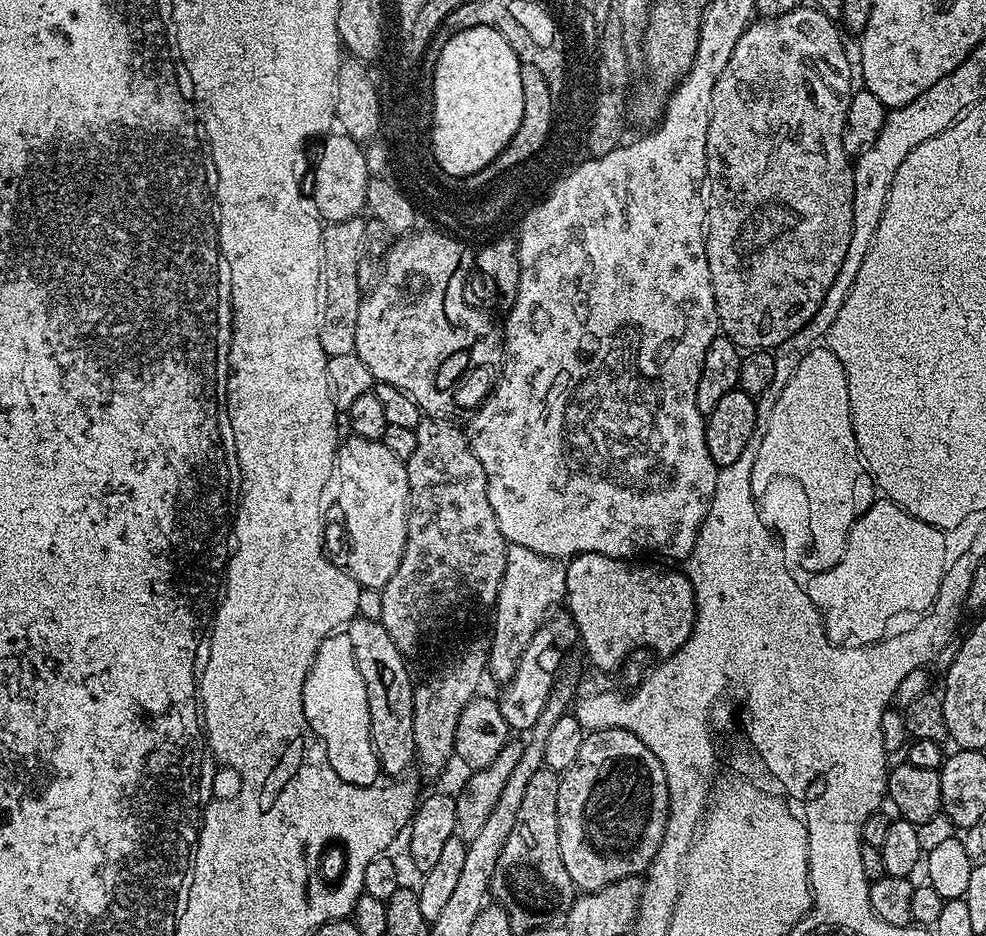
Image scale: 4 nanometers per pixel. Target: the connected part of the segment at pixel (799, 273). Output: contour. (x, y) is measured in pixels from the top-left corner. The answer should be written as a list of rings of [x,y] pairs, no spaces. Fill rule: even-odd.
[[[801,6],[790,10],[781,16],[770,16],[767,18],[757,19],[749,24],[748,28],[742,34],[742,38],[738,38],[738,46],[734,46],[734,54],[732,60],[726,62],[726,70],[724,76],[718,78],[716,83],[716,98],[712,102],[710,110],[710,130],[706,138],[706,154],[708,155],[708,174],[706,177],[706,254],[710,262],[710,274],[712,275],[712,289],[714,290],[714,298],[716,299],[716,313],[720,319],[720,332],[729,336],[736,347],[741,350],[775,350],[775,348],[792,334],[796,334],[798,330],[802,330],[804,326],[813,318],[815,312],[822,306],[826,294],[830,290],[830,286],[834,286],[834,278],[838,278],[838,274],[842,270],[842,262],[846,258],[846,250],[850,250],[850,238],[852,237],[852,219],[854,218],[854,210],[852,209],[852,199],[854,198],[854,178],[852,177],[852,164],[848,152],[842,146],[842,130],[846,126],[846,114],[848,107],[852,101],[852,93],[854,85],[852,85],[852,76],[854,80],[854,68],[847,64],[844,59],[848,54],[844,51],[844,40],[840,37],[841,29],[838,27],[837,21],[826,13],[821,12],[815,6]]]

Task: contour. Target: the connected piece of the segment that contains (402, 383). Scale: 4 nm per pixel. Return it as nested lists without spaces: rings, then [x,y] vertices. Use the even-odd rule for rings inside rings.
[[[444,230],[436,232],[413,231],[405,234],[395,241],[387,250],[384,258],[384,265],[380,277],[367,289],[366,295],[360,301],[358,310],[358,326],[356,327],[356,356],[366,362],[366,370],[370,370],[373,381],[389,384],[395,388],[401,388],[417,406],[421,413],[428,418],[452,418],[455,412],[471,413],[480,407],[487,400],[488,396],[484,388],[488,388],[488,380],[495,380],[492,376],[492,356],[488,356],[488,348],[484,348],[484,340],[480,340],[480,320],[476,320],[475,307],[468,305],[468,300],[464,297],[464,279],[468,276],[468,268],[473,267],[474,252],[463,244],[462,239],[449,234]]]

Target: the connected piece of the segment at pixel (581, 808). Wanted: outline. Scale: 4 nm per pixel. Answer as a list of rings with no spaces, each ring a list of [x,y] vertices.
[[[614,727],[587,733],[582,742],[582,750],[578,750],[578,758],[574,762],[574,766],[570,766],[563,772],[558,786],[558,842],[562,846],[562,862],[566,865],[566,870],[577,889],[584,894],[597,892],[606,886],[618,883],[622,878],[647,873],[652,859],[658,854],[659,847],[663,842],[667,818],[668,792],[666,774],[662,770],[662,762],[658,762],[658,758],[654,758],[654,754],[650,754],[647,746],[639,738],[634,738],[634,734],[630,734],[630,730],[618,730]]]

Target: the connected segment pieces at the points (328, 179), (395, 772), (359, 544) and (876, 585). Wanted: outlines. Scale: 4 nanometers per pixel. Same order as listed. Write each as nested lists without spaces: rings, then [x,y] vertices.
[[[343,134],[325,135],[322,143],[324,145],[320,153],[314,156],[314,167],[310,172],[310,199],[316,204],[316,212],[321,221],[328,224],[357,219],[361,215],[360,211],[365,211],[368,202],[370,175],[364,149],[357,141]]]
[[[357,615],[346,631],[350,636],[358,671],[365,682],[373,748],[380,760],[383,775],[388,775],[388,778],[403,777],[407,773],[404,771],[416,760],[416,744],[412,740],[414,680],[408,677],[408,668],[404,665],[405,653],[400,652],[398,646],[394,646],[394,638],[390,638],[390,634],[378,620]]]
[[[349,435],[344,445],[335,449],[336,467],[334,480],[340,483],[336,500],[340,503],[340,512],[344,515],[344,532],[348,535],[347,571],[361,589],[383,590],[386,582],[394,578],[398,562],[406,550],[408,537],[408,466],[384,445],[383,440],[370,440],[361,436]]]
[[[877,497],[867,511],[859,515],[852,527],[849,528],[846,546],[840,551],[840,556],[832,556],[832,564],[828,564],[826,574],[816,576],[816,580],[812,580],[812,592],[804,594],[804,600],[808,600],[808,608],[812,608],[812,612],[816,612],[816,624],[820,624],[820,636],[824,636],[824,644],[828,644],[828,648],[832,648],[832,652],[870,652],[876,651],[876,648],[880,648],[882,644],[891,643],[891,640],[906,638],[906,634],[914,630],[919,622],[922,622],[922,618],[936,601],[941,578],[944,576],[944,570],[948,564],[945,536],[947,535],[941,529],[906,514],[888,497]]]

